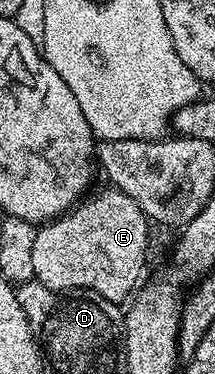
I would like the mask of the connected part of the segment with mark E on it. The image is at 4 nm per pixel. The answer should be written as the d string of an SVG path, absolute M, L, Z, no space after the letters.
M114 188L106 189L90 193L73 209L38 229L33 246L33 276L52 290L90 290L121 304L138 289L137 281L145 270L151 222L130 196Z

